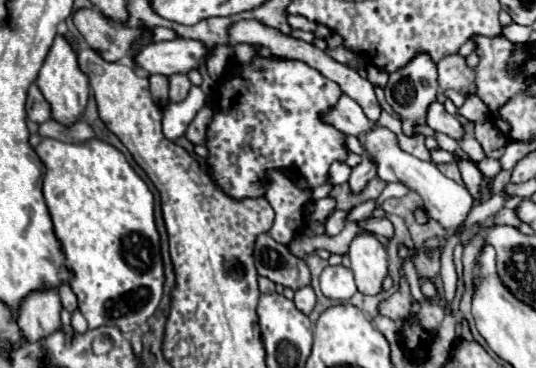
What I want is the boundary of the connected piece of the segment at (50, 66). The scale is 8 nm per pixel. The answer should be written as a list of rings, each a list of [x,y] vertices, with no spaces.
[[[56,35],[50,53],[40,69],[40,75],[36,79],[36,85],[40,87],[42,95],[46,97],[46,101],[50,103],[52,109],[52,119],[60,121],[60,125],[74,125],[76,121],[82,119],[84,109],[88,105],[88,97],[90,97],[90,87],[88,87],[88,79],[86,75],[80,71],[78,63],[76,63],[76,53],[70,47],[70,43],[64,39],[64,35]]]

